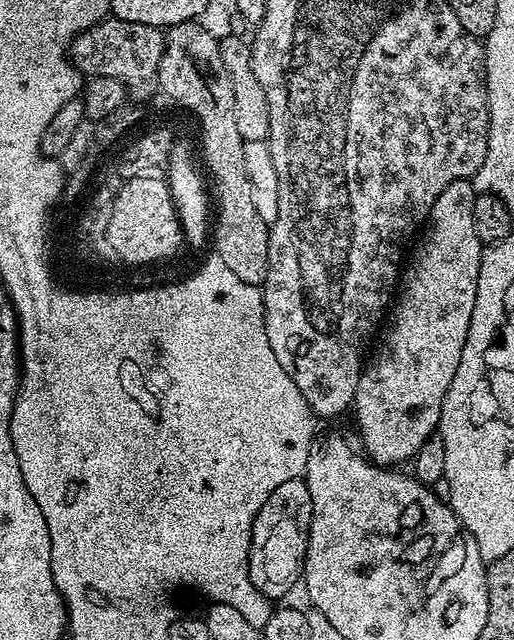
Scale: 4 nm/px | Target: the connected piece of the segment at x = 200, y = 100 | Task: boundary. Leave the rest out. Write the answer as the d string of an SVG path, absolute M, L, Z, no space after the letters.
M197 20L185 21L184 23L180 23L179 25L174 25L172 27L172 31L170 32L170 46L167 49L165 61L162 63L162 84L166 86L166 89L170 90L170 93L173 93L174 97L177 97L179 101L183 102L183 104L190 105L191 109L194 109L194 112L198 113L199 117L202 117L202 122L200 123L201 132L198 135L200 138L200 146L202 145L202 151L200 147L200 161L201 161L201 164L204 166L204 169L205 169L204 164L206 164L207 170L205 169L205 172L208 174L208 177L209 177L208 172L210 172L210 177L212 180L214 180L214 187L212 183L212 201L213 201L213 204L216 206L216 212L213 214L213 217L212 217L212 247L214 243L213 252L224 263L224 267L228 267L228 271L232 271L232 275L236 275L236 277L241 281L243 281L244 283L261 287L261 285L266 282L266 276L268 275L268 271L270 270L270 268L268 267L268 239L270 238L270 226L264 223L264 219L260 219L260 215L256 215L256 207L252 203L252 183L248 183L247 168L244 167L244 147L246 146L246 142L243 141L242 136L240 135L240 130L238 130L236 127L236 115L234 114L234 104L232 103L232 79L228 79L228 71L226 70L226 68L224 68L224 59L220 59L220 47L218 46L218 43L219 43L219 38L215 36L214 33L209 33L208 31L206 31L204 27L199 25L199 22Z

